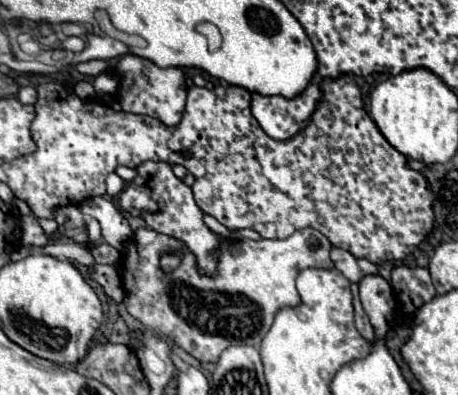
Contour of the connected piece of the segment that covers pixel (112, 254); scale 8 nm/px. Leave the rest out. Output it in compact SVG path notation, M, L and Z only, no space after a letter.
M102 244L102 246L96 246L96 248L90 248L94 260L98 264L114 264L118 258L120 258L120 252L108 244Z

